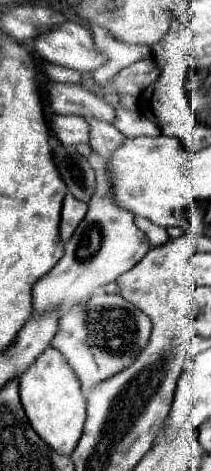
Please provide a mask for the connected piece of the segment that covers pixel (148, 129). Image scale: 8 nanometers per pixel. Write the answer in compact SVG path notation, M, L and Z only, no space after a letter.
M106 94L106 100L114 104L114 108L116 108L114 126L116 126L118 130L122 130L122 134L124 134L126 138L134 138L134 136L158 136L158 134L160 134L158 126L154 126L154 124L148 122L148 120L140 120L140 114L138 114L138 112L128 112L128 110L118 108L118 104L116 104L118 96Z

